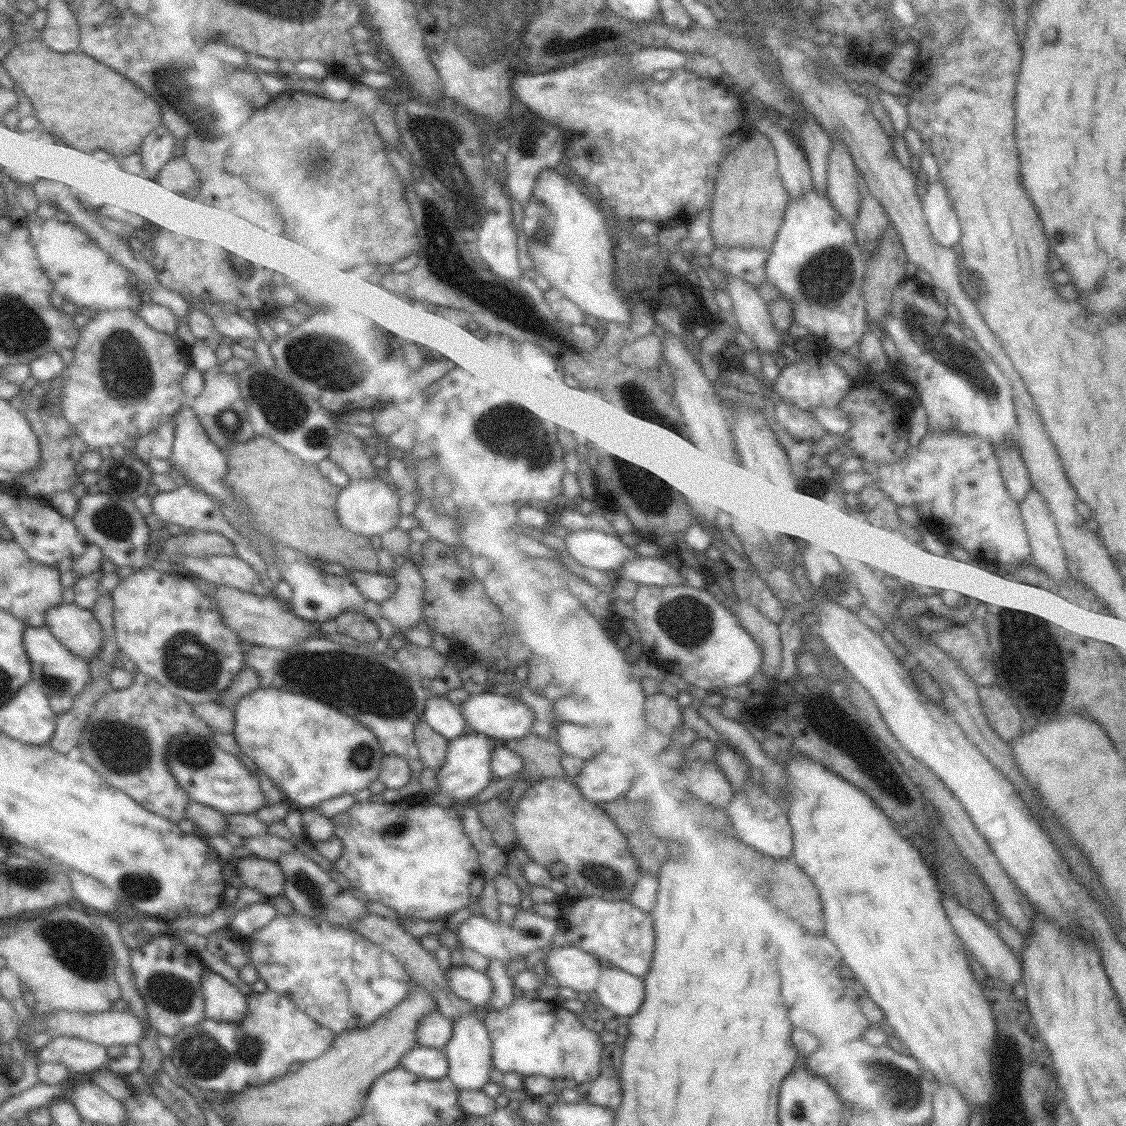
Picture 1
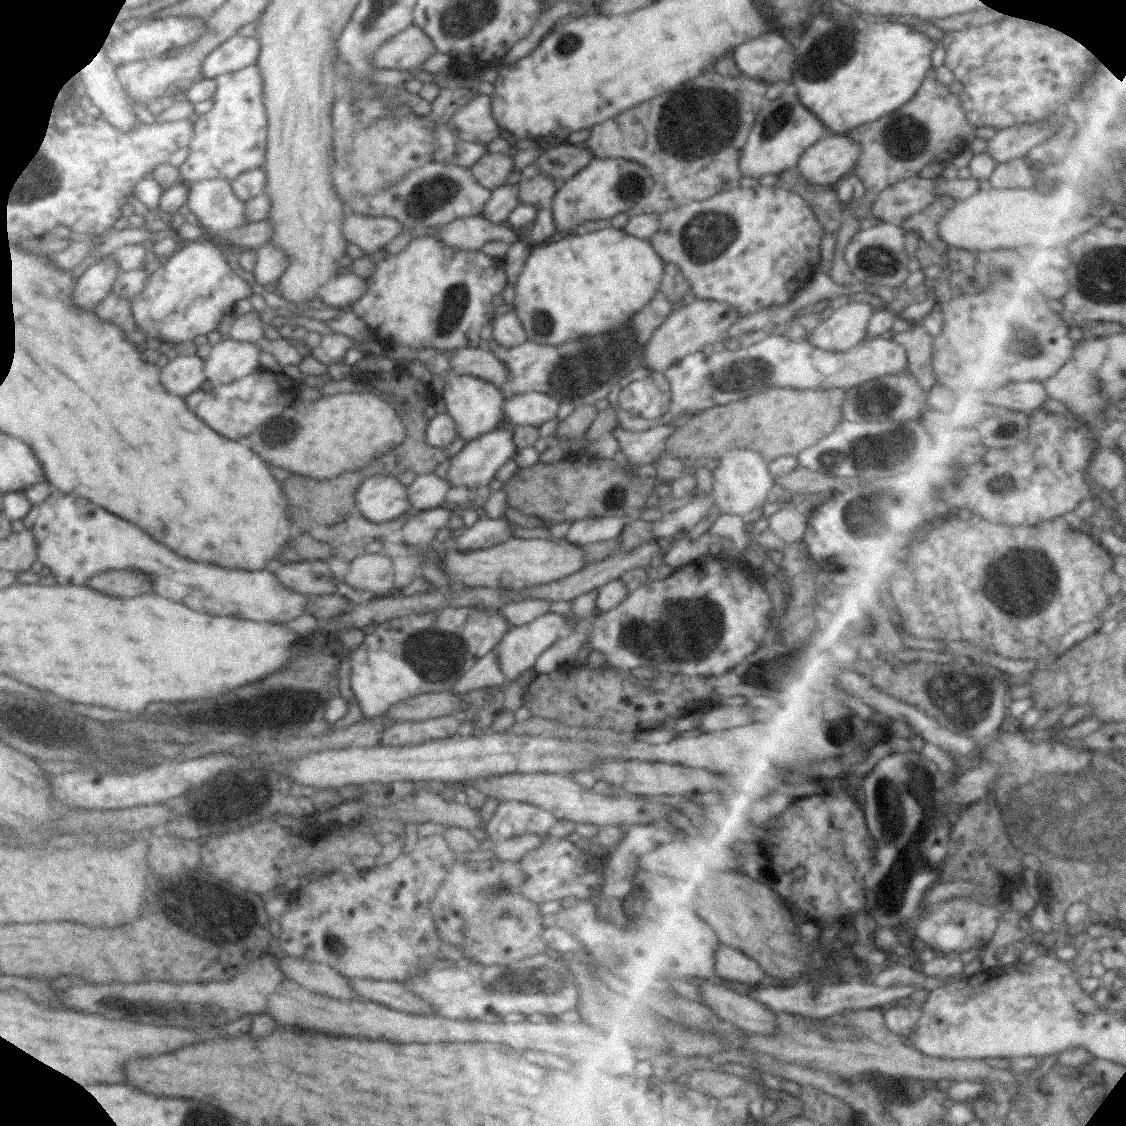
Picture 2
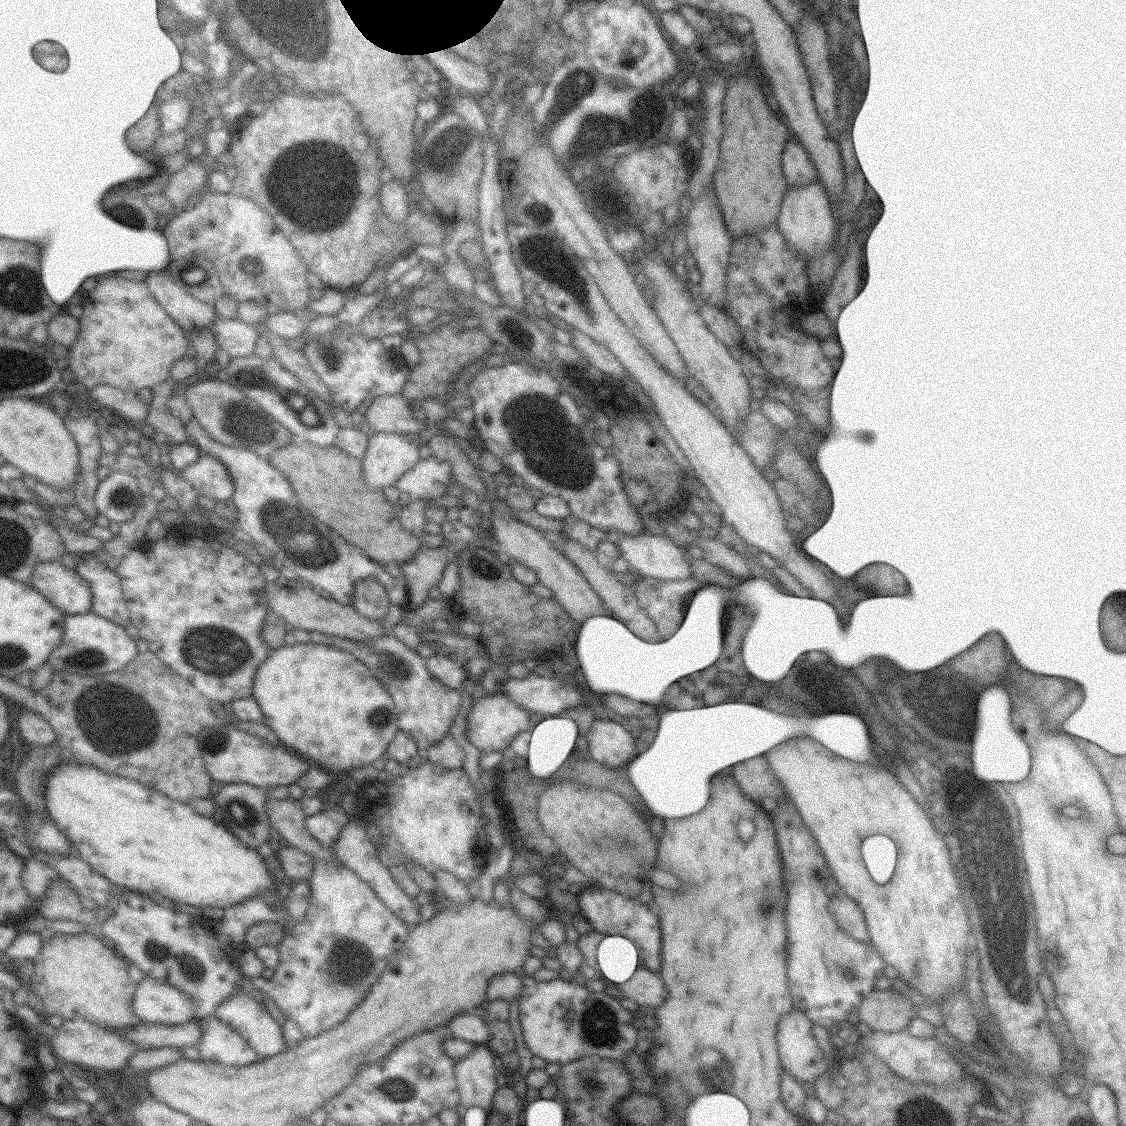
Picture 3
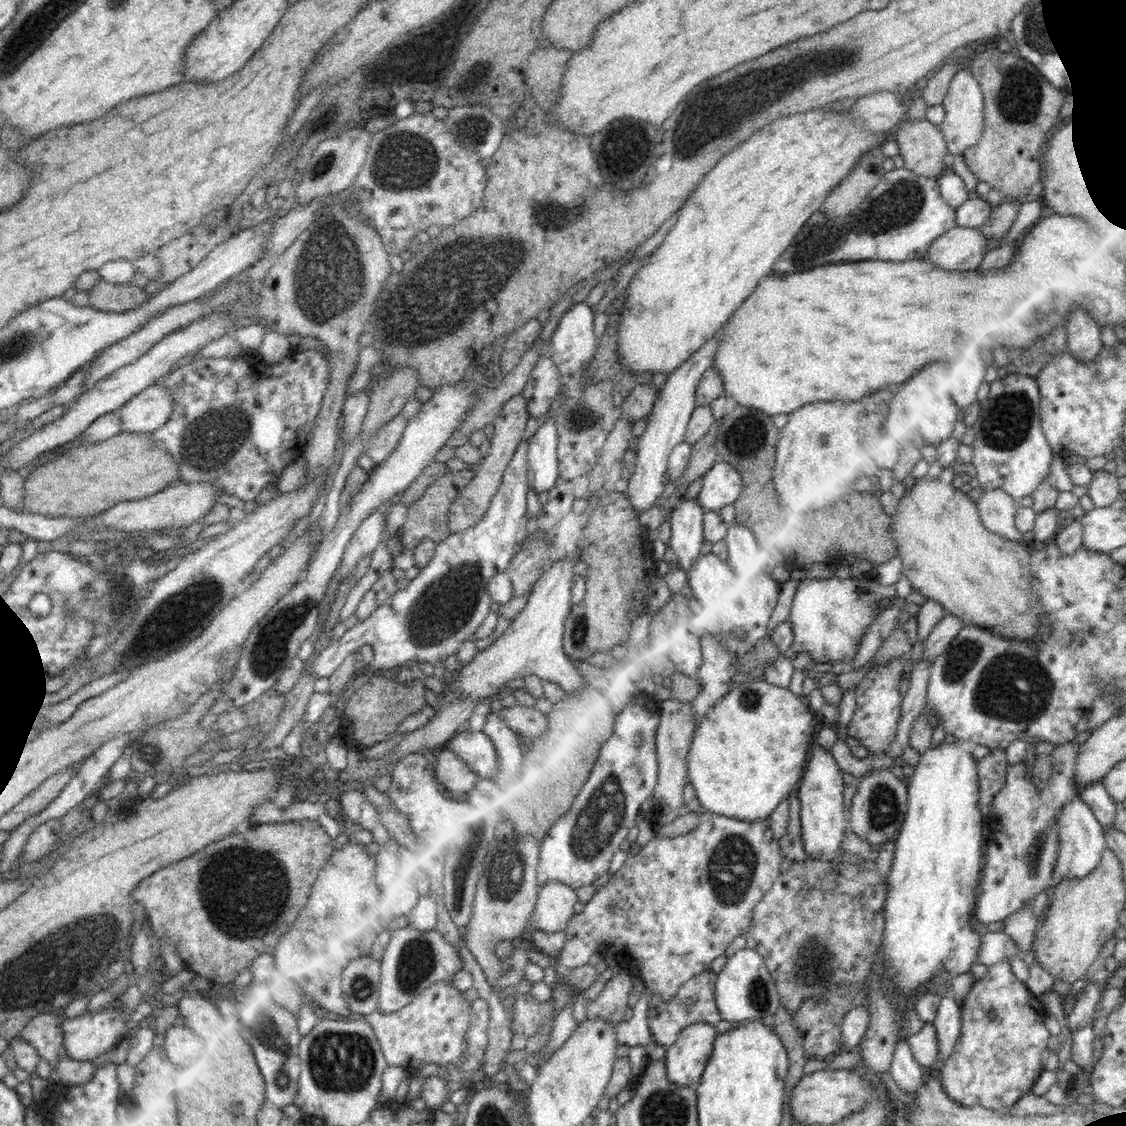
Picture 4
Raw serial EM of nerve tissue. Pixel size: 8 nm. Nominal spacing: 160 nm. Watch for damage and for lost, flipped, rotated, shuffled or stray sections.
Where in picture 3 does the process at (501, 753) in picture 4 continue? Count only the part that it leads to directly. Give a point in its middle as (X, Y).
(430, 477)

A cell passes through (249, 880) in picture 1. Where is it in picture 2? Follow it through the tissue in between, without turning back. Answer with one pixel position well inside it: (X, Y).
(492, 169)

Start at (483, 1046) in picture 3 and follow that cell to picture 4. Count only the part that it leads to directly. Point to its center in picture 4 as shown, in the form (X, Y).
(1104, 530)

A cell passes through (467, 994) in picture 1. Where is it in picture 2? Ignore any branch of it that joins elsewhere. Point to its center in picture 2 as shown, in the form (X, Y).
(271, 263)

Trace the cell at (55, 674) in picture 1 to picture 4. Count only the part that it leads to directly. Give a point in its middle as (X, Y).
(746, 990)

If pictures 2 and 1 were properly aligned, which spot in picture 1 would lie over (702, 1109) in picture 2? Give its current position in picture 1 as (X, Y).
(931, 97)

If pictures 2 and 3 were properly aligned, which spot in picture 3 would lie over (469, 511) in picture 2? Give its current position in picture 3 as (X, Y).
(567, 671)

